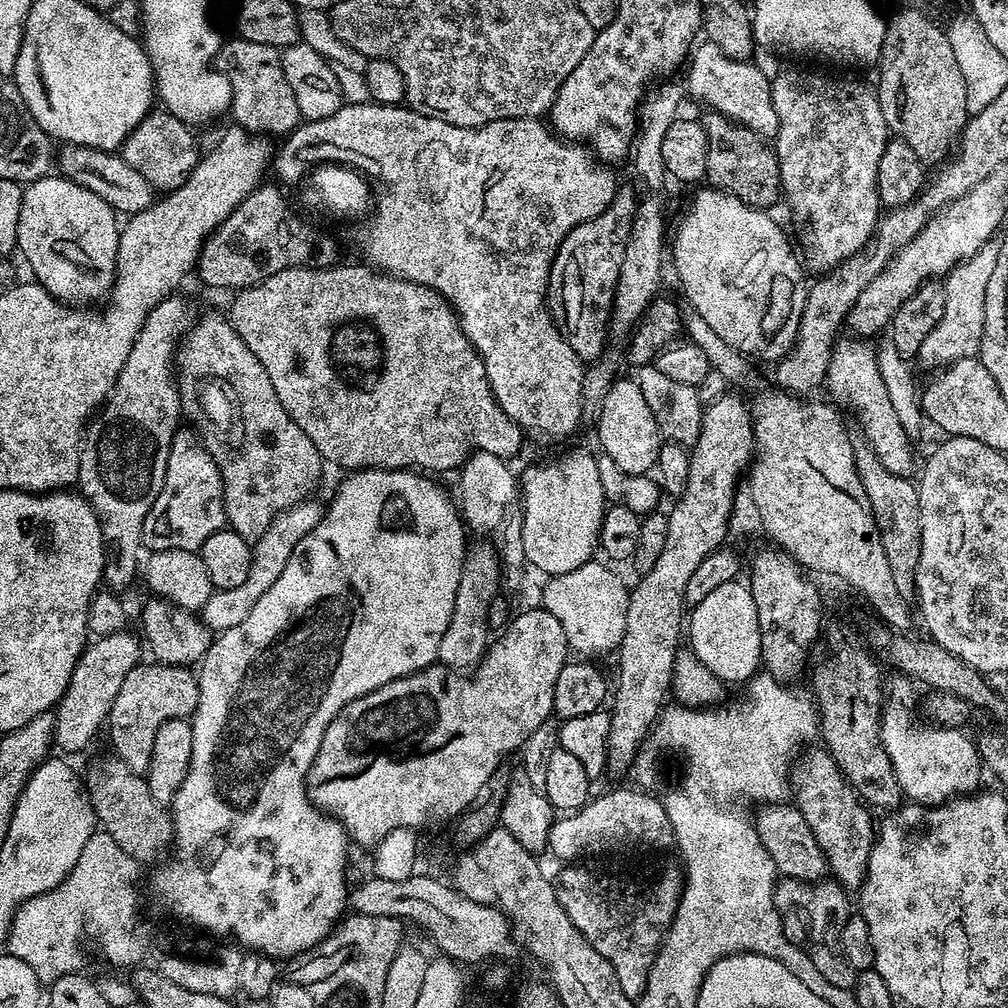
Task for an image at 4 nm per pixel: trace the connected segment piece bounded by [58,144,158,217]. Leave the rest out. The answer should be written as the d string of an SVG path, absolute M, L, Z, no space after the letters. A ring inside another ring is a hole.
M64 144L61 149L58 152L59 175L98 194L98 198L109 204L113 212L130 217L146 210L157 199L157 189L152 188L150 182L146 182L146 178L142 178L142 174L138 174L138 170L124 160L123 155L103 152L85 144Z

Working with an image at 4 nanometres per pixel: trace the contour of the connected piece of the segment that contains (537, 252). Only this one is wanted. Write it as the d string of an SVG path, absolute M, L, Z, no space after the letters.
M375 102L360 105L344 104L334 114L330 114L330 118L301 123L300 127L288 133L281 144L284 145L278 148L278 159L274 168L284 176L290 175L292 168L303 169L314 162L352 160L352 164L368 168L368 172L372 172L372 176L380 180L380 192L388 196L388 220L384 220L384 224L388 224L388 228L392 228L392 224L400 224L400 228L396 228L396 252L392 252L392 248L388 248L388 252L376 252L375 267L401 276L403 280L412 280L415 284L433 288L443 300L448 301L448 305L455 310L457 318L460 319L466 338L486 366L488 381L498 406L519 426L529 441L556 444L559 440L566 439L579 426L586 364L578 354L574 354L570 342L564 340L564 333L560 331L557 321L552 319L552 314L548 311L548 279L552 273L554 258L562 242L570 234L570 230L574 230L582 222L590 222L590 218L598 218L598 214L606 211L612 199L616 197L618 183L616 184L616 176L608 169L611 167L607 163L597 159L585 145L561 138L540 118L523 116L513 120L495 120L484 124L481 128L463 128L450 122L442 122L438 118L430 118L426 114L418 114L407 106Z

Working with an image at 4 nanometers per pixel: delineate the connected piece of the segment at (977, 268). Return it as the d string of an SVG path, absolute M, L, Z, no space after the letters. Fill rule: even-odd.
M990 242L943 277L946 307L942 309L942 318L938 318L938 326L934 326L922 341L918 357L922 367L939 370L956 360L979 357L982 326L986 326L986 286L990 283L990 274L994 274L994 266L998 266L999 253L999 243Z

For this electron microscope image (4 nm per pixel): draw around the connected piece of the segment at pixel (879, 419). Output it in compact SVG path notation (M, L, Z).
M864 338L847 339L841 339L832 351L826 389L828 388L829 394L833 396L831 399L837 405L845 404L852 408L857 422L860 423L859 431L870 442L874 454L878 454L878 462L882 462L882 466L886 466L886 470L891 470L894 474L911 477L917 467L916 460L912 457L914 444L908 439L906 430L902 430L902 422L898 422L894 406L890 406L886 385L882 382L882 374L878 372L876 348L868 345L871 343Z

